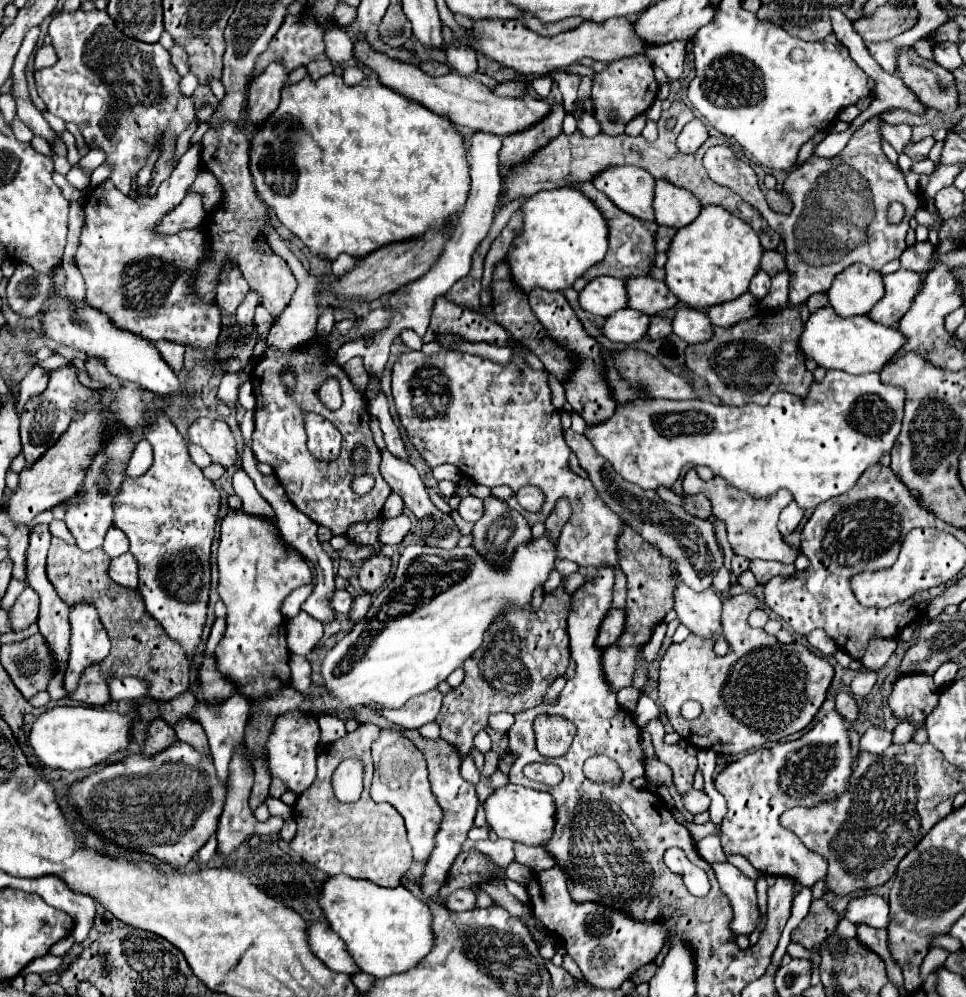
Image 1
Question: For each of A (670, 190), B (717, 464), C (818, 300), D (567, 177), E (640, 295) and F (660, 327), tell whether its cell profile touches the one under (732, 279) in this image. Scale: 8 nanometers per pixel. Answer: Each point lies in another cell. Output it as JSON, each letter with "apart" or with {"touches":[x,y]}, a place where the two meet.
{"A":{"touches":[692,221]},"B":"apart","C":"apart","D":{"touches":[718,205]},"E":{"touches":[671,290]},"F":"apart"}

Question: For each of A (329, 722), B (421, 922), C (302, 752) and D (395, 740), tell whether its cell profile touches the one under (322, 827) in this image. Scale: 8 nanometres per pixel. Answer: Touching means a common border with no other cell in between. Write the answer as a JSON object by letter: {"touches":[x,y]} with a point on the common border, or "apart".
{"A":{"touches":[334,741]},"B":{"touches":[365,879]},"C":{"touches":[316,772]},"D":{"touches":[387,802]}}

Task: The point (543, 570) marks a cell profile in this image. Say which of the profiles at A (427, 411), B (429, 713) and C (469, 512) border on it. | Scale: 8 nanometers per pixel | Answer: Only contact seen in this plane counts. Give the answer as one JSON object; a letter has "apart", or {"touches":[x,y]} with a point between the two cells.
{"A":{"touches":[556,552]},"B":{"touches":[407,700]},"C":"apart"}

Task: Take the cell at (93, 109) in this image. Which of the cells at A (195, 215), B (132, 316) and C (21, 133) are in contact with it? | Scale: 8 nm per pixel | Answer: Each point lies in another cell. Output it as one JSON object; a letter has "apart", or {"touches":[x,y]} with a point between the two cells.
{"A":"apart","B":{"touches":[117,188]},"C":"apart"}

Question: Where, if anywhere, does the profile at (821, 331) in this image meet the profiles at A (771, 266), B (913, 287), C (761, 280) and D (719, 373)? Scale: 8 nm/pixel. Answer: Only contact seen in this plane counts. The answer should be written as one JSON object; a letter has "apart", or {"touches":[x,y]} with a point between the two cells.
{"A":"apart","B":{"touches":[879,322]},"C":"apart","D":{"touches":[799,340]}}

